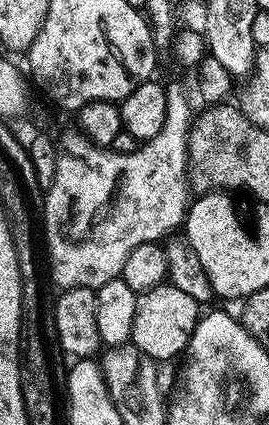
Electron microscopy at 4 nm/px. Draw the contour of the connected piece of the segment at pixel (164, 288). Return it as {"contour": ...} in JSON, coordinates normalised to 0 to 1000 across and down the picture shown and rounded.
{"contour":[[[613,661],[599,673],[517,694],[483,805],[502,809],[502,824],[520,838],[543,842],[546,835],[561,845],[636,845],[647,835],[677,838],[743,748],[747,715],[717,699],[703,699],[703,689],[658,680],[632,661]]]}

